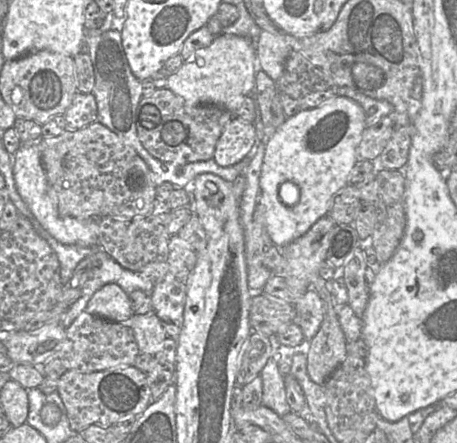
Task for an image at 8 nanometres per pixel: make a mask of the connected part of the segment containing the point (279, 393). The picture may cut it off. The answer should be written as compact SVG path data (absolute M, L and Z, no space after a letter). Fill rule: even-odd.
M273 357L267 361L259 376L263 381L262 404L281 417L292 412L286 398L284 376Z

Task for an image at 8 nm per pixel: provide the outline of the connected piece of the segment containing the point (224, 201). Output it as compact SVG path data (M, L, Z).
M210 173L197 175L190 187L190 207L200 219L208 239L219 238L228 217L237 213L235 186Z

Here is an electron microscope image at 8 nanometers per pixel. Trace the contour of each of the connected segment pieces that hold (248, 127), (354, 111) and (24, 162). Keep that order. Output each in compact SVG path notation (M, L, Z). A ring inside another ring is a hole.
M232 118L216 144L213 160L222 167L233 166L249 154L256 142L254 123Z
M336 96L326 103L311 109L302 110L286 118L285 122L269 138L260 174L261 200L265 207L265 227L272 242L284 248L303 236L321 217L328 215L335 196L345 188L349 174L358 159L358 146L366 128L365 113L354 100ZM285 182L299 187L300 199L297 205L289 207L282 202L280 192Z
M39 145L23 146L13 156L13 176L16 189L35 218L49 232L49 234L63 245L77 245L81 247L99 247L98 226L96 220L79 220L69 216L62 216L58 212L57 196L48 183L43 168Z

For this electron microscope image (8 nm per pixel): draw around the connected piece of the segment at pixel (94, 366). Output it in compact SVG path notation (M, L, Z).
M86 311L81 312L66 329L64 351L66 357L61 361L65 369L81 373L132 366L140 353L133 330L128 323L111 322Z

